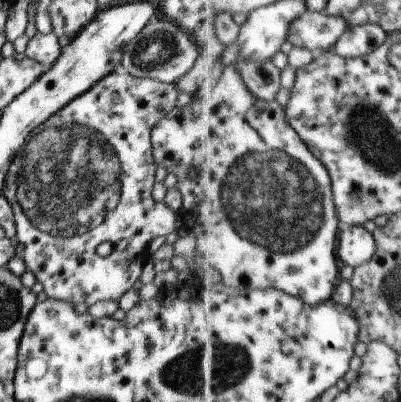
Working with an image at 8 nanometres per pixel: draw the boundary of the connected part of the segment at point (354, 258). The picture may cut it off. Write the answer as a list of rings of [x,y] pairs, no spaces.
[[[362,225],[346,227],[340,242],[341,258],[355,268],[370,262],[379,251],[379,242],[375,238],[375,233]]]

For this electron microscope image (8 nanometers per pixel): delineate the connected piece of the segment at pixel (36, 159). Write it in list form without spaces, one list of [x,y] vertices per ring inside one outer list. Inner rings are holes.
[[[120,64],[88,92],[50,116],[46,123],[31,132],[28,141],[20,147],[20,155],[8,169],[1,195],[14,210],[15,238],[24,245],[22,260],[37,282],[42,284],[48,299],[62,300],[72,306],[118,301],[141,280],[142,267],[151,257],[148,250],[150,241],[159,236],[180,239],[179,216],[164,201],[156,202],[152,196],[156,164],[151,130],[179,105],[185,94],[186,86],[138,78],[128,74]],[[102,242],[112,245],[110,255],[105,257],[96,252]]]

